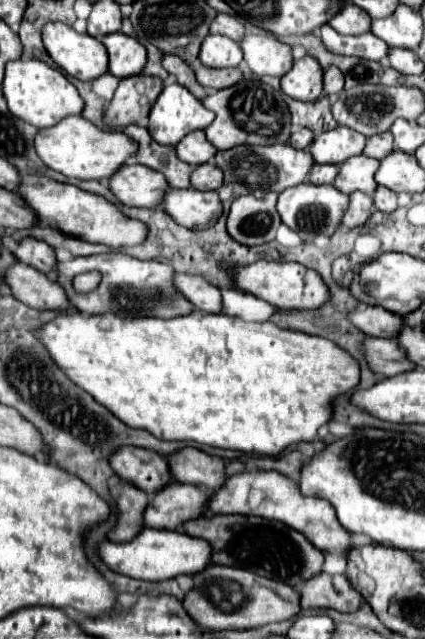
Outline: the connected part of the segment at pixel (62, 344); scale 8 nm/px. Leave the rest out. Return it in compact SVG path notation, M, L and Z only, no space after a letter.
M193 311L183 317L175 319L155 319L155 317L135 317L125 319L117 317L113 313L107 315L87 315L87 313L61 313L53 319L53 323L47 323L43 329L33 333L41 343L45 343L47 351L51 353L53 361L67 373L67 377L77 383L81 389L91 393L99 403L103 403L109 411L113 411L119 419L123 419L129 427L151 431L157 439L163 441L195 441L209 447L221 447L221 449L235 449L245 453L259 453L259 455L279 455L289 445L307 441L313 443L317 439L317 429L331 421L333 415L333 399L337 395L349 393L359 385L361 369L359 361L353 359L345 349L335 345L329 339L305 335L301 331L289 331L279 329L275 323L247 323L239 317L231 315L213 315L213 313L201 313Z

